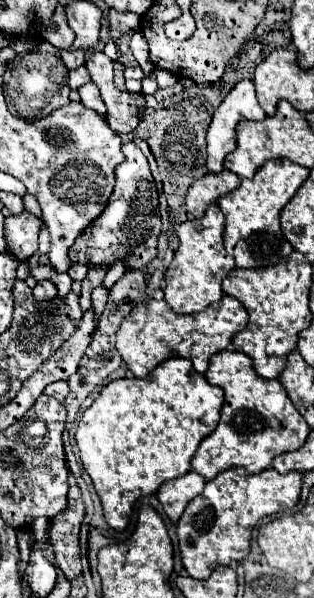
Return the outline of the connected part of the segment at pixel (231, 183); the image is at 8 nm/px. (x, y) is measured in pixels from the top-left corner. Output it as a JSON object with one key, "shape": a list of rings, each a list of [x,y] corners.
{"shape":[[[227,169],[221,173],[207,173],[199,181],[195,181],[187,191],[187,199],[185,199],[187,213],[193,217],[203,217],[205,209],[211,203],[215,203],[221,195],[237,189],[239,183],[241,179]]]}

